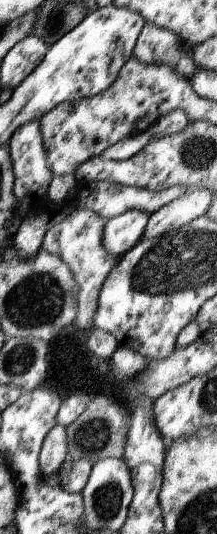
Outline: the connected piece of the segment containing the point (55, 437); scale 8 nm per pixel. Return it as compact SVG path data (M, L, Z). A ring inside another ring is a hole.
M57 424L44 438L39 455L39 469L43 477L56 473L68 455L66 427Z

